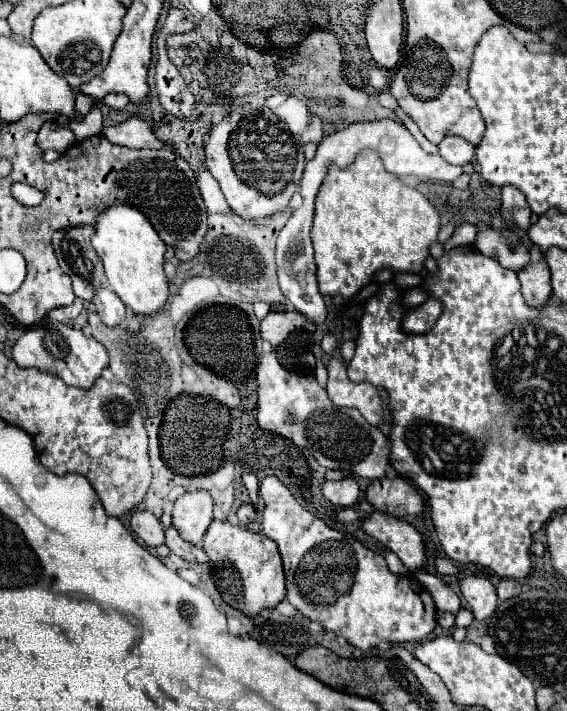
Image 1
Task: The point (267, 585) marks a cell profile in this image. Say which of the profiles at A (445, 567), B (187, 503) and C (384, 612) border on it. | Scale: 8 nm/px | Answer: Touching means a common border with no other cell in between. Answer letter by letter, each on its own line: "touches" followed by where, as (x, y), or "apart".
A: apart
B: touches (207, 528)
C: touches (280, 558)

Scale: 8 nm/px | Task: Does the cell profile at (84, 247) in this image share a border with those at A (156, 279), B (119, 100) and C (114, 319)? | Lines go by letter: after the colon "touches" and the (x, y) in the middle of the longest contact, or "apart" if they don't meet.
A: touches (98, 256)
B: apart
C: touches (95, 290)

